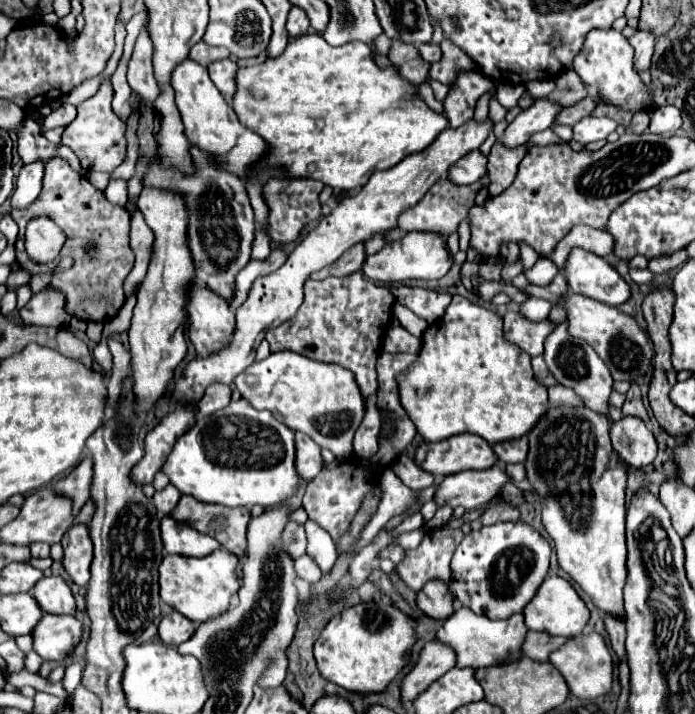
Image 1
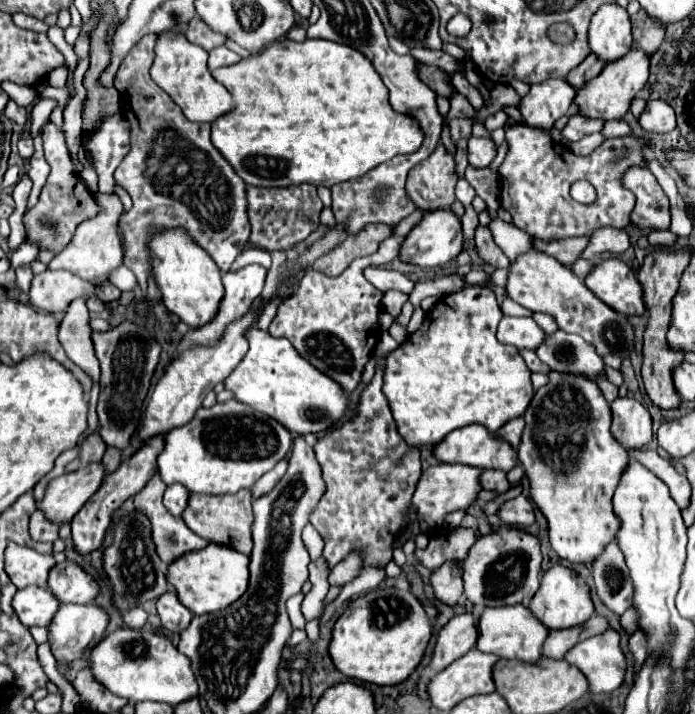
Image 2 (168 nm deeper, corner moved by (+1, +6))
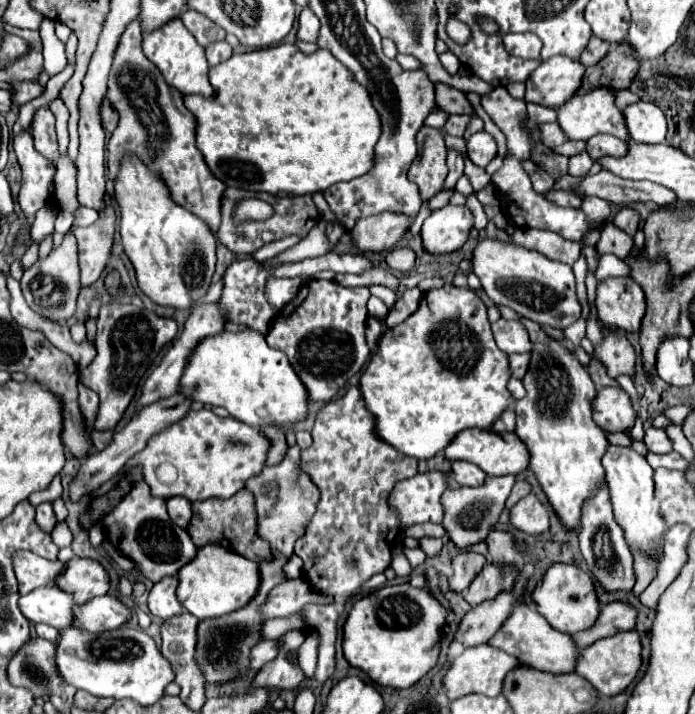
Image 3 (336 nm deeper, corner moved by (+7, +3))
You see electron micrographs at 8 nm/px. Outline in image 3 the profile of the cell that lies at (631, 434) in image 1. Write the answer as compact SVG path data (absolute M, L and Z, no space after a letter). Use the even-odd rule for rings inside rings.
M618 386L598 388L592 400L592 412L594 412L594 422L604 432L624 432L634 426L636 418L628 394Z

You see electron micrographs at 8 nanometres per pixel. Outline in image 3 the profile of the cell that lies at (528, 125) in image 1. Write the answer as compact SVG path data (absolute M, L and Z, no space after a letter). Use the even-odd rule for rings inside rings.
M552 56L544 60L526 80L526 102L548 108L562 106L580 88L586 66L568 56Z

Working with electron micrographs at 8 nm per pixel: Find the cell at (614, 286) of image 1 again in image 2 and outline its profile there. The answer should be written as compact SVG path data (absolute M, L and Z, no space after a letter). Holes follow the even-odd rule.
M608 257L598 261L586 275L586 287L614 311L624 315L644 315L642 287L636 273L620 259Z

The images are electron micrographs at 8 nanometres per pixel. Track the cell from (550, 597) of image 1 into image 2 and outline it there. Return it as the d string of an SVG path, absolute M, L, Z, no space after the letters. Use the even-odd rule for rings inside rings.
M556 565L542 575L540 589L530 601L530 611L534 611L534 617L542 621L548 629L566 629L590 619L594 615L594 605L590 599L590 589L582 581L582 577L576 575L572 569Z

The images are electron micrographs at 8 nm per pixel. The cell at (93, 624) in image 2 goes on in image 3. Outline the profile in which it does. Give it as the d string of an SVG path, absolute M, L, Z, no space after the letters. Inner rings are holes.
M114 596L92 598L90 602L76 606L76 628L106 632L116 630L132 618L132 610Z

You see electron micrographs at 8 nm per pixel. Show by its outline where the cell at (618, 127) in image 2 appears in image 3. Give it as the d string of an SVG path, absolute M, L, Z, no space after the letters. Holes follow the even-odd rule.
M583 140L567 141L560 146L556 146L556 148L552 148L553 152L568 157L572 157L583 150L585 150L585 141Z

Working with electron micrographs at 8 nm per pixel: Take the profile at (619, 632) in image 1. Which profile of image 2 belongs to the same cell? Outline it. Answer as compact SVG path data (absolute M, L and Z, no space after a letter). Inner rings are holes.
M610 543L606 551L592 563L592 575L600 601L616 615L632 607L632 583L628 567L618 543Z

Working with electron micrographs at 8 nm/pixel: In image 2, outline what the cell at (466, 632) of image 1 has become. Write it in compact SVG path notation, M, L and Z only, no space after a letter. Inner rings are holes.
M500 605L482 609L478 621L478 639L476 647L484 653L500 655L502 659L518 659L518 661L538 661L542 657L542 643L548 635L548 627L544 627L524 605Z

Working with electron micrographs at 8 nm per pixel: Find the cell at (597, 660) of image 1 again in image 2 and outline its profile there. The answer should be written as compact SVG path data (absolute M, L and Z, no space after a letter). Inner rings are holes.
M614 629L580 641L564 659L584 673L592 693L612 693L624 681L626 659L620 649L620 635Z

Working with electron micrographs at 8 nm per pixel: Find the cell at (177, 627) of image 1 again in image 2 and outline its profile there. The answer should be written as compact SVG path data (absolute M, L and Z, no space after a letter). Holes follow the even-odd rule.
M166 593L162 599L158 599L158 615L162 619L162 629L180 633L190 625L192 613L178 601L176 593Z

